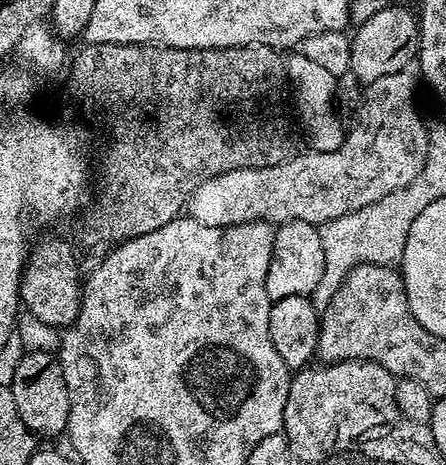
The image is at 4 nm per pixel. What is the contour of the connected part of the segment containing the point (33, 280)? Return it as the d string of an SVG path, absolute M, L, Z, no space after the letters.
M47 237L44 241L39 241L30 246L28 255L27 255L27 263L23 267L23 278L19 280L19 300L21 302L22 308L26 310L28 314L36 316L37 319L41 320L42 323L47 323L49 327L62 331L67 328L68 325L72 325L72 323L77 319L77 315L79 314L79 308L81 307L81 301L83 299L83 287L84 282L81 280L81 273L79 277L79 261L75 258L75 253L71 250L71 245L67 241L62 241L59 237Z

